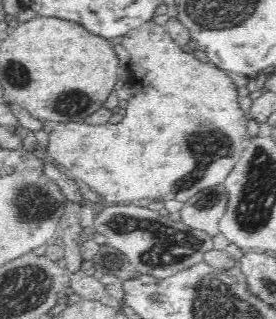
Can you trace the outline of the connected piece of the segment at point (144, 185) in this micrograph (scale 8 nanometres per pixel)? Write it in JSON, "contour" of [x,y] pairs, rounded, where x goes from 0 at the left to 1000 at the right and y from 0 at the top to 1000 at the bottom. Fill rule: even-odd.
{"contour":[[[536,66],[536,69],[522,72],[522,78],[507,78],[496,88],[471,94],[460,107],[449,107],[442,113],[438,138],[442,138],[442,144],[449,144],[449,150],[457,150],[457,160],[464,163],[464,169],[471,169],[471,204],[467,204],[464,219],[460,219],[460,263],[467,266],[467,245],[475,238],[489,241],[496,251],[507,251],[507,260],[514,263],[514,285],[504,285],[504,292],[493,292],[496,285],[489,282],[486,298],[493,298],[493,310],[486,310],[486,317],[478,317],[478,323],[514,323],[514,329],[464,329],[460,357],[449,361],[449,373],[442,373],[442,379],[413,379],[413,392],[391,392],[391,386],[384,386],[384,392],[312,392],[312,386],[304,386],[304,382],[275,382],[275,379],[246,379],[246,382],[232,382],[232,386],[210,382],[210,392],[203,392],[203,398],[196,398],[196,404],[188,404],[188,411],[181,411],[181,417],[174,417],[174,458],[152,486],[159,492],[167,492],[170,498],[178,498],[181,505],[196,508],[203,517],[210,517],[257,561],[268,561],[268,564],[286,561],[290,567],[297,567],[297,574],[312,574],[312,580],[319,580],[319,586],[326,586],[326,592],[333,592],[333,599],[341,599],[341,605],[351,605],[355,611],[362,611],[362,621],[373,621],[373,624],[384,624],[388,630],[399,630],[399,639],[467,639],[467,643],[475,643],[478,636],[489,636],[493,630],[533,624],[533,627],[547,627],[551,633],[587,633],[591,639],[601,639],[609,646],[616,646],[616,643],[649,646],[649,643],[667,643],[678,633],[688,633],[721,605],[743,605],[743,602],[772,599],[779,586],[808,577],[808,571],[815,571],[815,561],[812,561],[812,567],[804,567],[804,574],[783,574],[783,580],[761,580],[761,586],[739,586],[739,592],[725,592],[725,599],[703,599],[703,592],[688,592],[688,618],[645,618],[645,611],[580,611],[580,605],[572,605],[572,592],[580,592],[580,580],[587,580],[587,586],[594,586],[594,580],[601,580],[601,586],[630,586],[630,580],[638,580],[638,574],[667,574],[667,567],[659,567],[659,555],[674,555],[674,561],[688,561],[688,555],[696,555],[696,539],[703,536],[703,530],[710,530],[710,498],[703,498],[703,492],[696,492],[696,480],[681,480],[681,423],[703,423],[703,417],[754,417],[754,411],[797,411],[797,417],[812,417],[812,423],[819,423],[822,439],[830,442],[830,448],[819,451],[826,467],[830,467],[819,492],[841,492],[841,498],[848,498],[848,517],[841,517],[841,524],[848,524],[855,505],[862,505],[862,498],[870,498],[870,486],[877,486],[877,473],[884,473],[884,461],[891,461],[891,442],[899,442],[899,426],[895,426],[899,398],[895,398],[895,392],[899,392],[899,379],[906,370],[902,370],[899,357],[888,348],[880,348],[880,342],[866,329],[866,288],[862,288],[866,273],[855,266],[855,257],[848,257],[812,219],[793,216],[790,207],[775,204],[768,194],[761,194],[761,191],[732,194],[732,191],[717,188],[699,166],[688,169],[688,166],[663,160],[656,144],[649,144],[649,138],[601,97],[598,82],[583,82],[576,75],[565,75],[554,66]],[[703,310],[717,310],[717,335],[703,335],[703,329],[696,329],[696,323],[703,323]]]}

